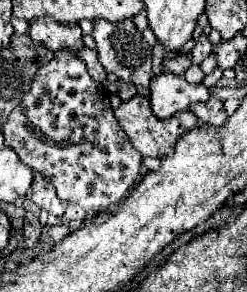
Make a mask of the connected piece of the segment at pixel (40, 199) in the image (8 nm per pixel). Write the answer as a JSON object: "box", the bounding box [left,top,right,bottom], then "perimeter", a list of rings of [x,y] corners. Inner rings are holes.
{"box":[32,172,64,216],"perimeter":[[[34,172],[34,182],[32,182],[32,202],[34,202],[38,208],[48,210],[50,214],[58,214],[58,216],[64,214],[62,202],[58,200],[54,186],[52,186],[44,176],[38,176],[38,172]]]}

